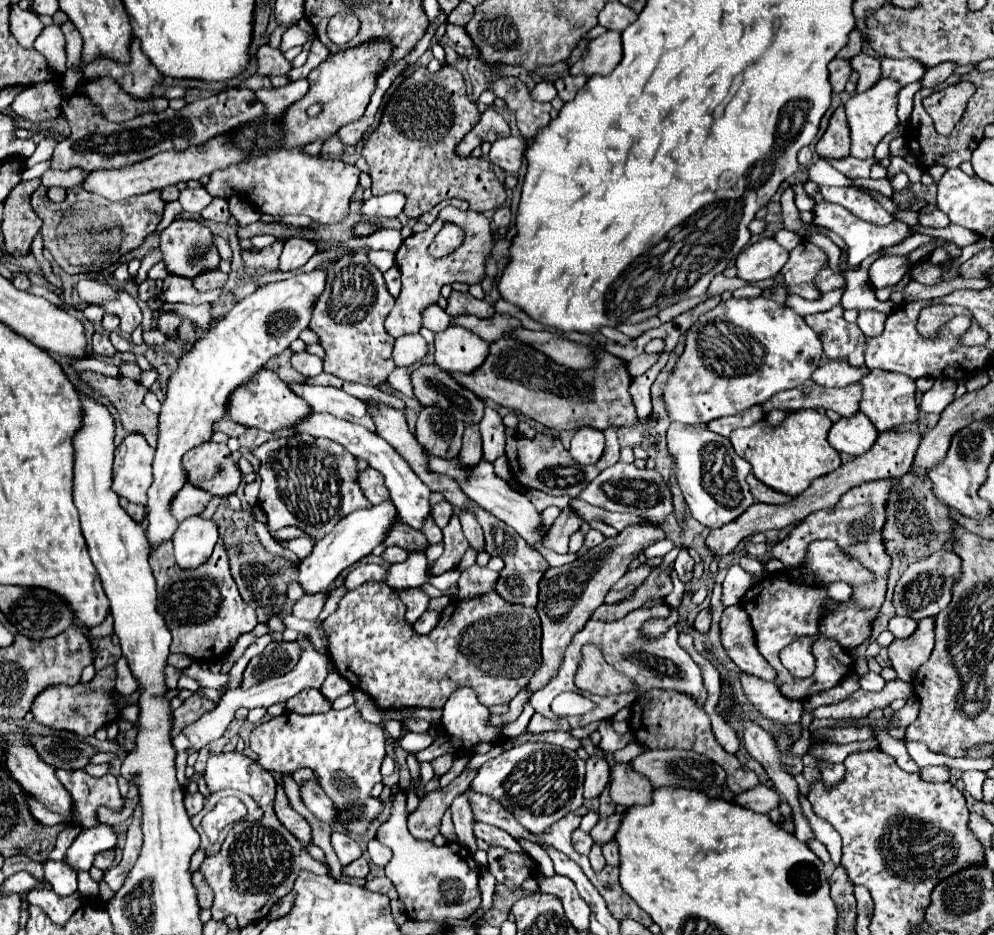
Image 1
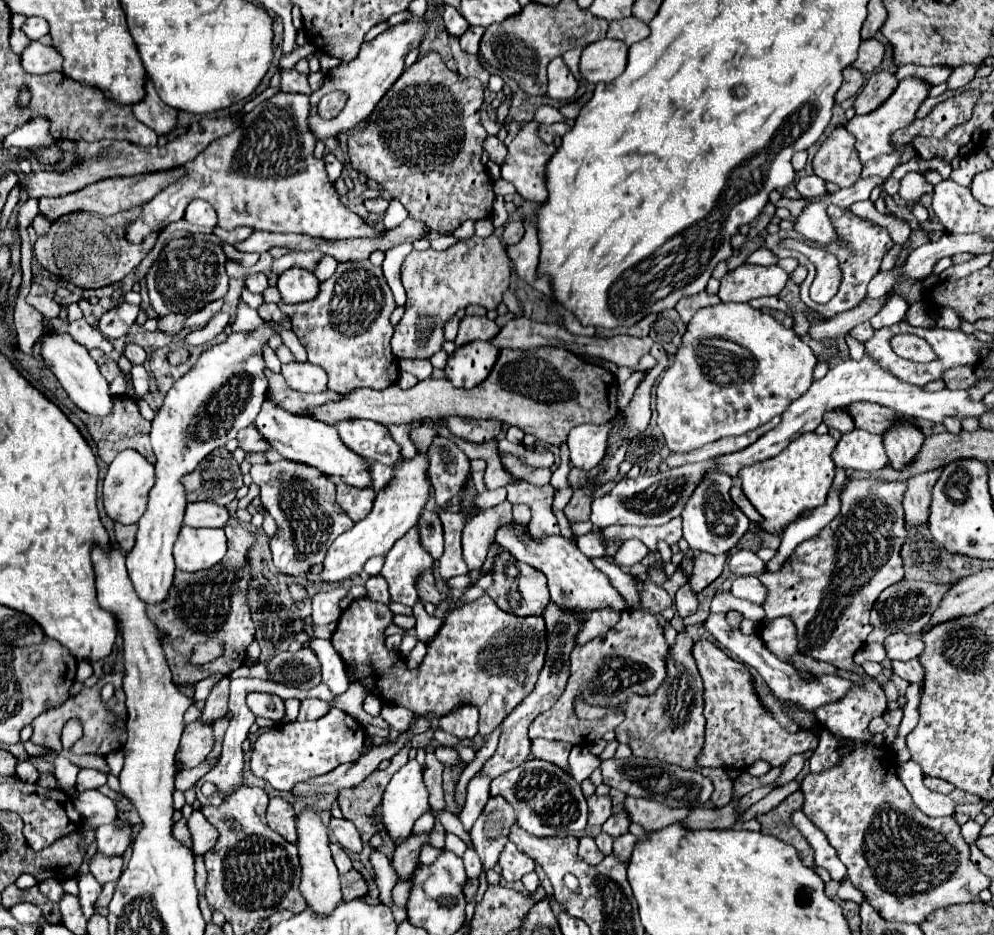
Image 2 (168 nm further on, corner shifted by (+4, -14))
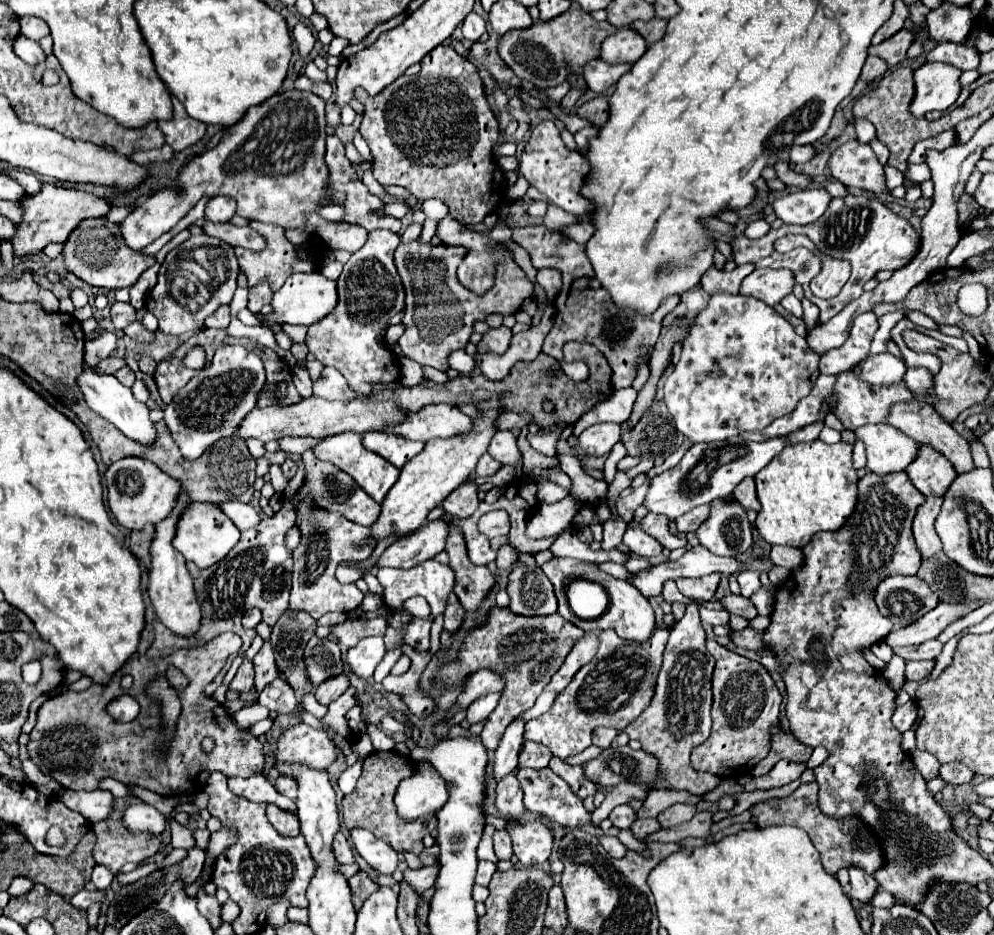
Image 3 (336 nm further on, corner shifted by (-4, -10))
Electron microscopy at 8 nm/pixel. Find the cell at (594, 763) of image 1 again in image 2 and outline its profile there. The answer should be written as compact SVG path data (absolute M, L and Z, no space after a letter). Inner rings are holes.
M594 794L588 798L588 806L590 806L590 816L588 816L590 826L602 826L602 822L606 822L612 816L610 796L596 796Z

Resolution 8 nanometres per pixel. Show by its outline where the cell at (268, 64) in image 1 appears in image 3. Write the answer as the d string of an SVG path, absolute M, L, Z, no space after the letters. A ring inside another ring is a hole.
M312 82L312 84L310 84L310 92L318 94L318 96L324 98L324 100L328 100L328 98L334 94L334 90L332 90L332 86L330 86L328 82Z

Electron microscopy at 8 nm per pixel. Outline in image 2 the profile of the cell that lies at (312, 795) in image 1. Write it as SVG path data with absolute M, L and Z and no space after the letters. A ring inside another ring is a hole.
M332 818L330 820L330 828L336 836L336 840L346 848L346 850L352 850L352 852L362 852L362 840L360 840L360 834L356 830L356 826L346 820L346 818Z

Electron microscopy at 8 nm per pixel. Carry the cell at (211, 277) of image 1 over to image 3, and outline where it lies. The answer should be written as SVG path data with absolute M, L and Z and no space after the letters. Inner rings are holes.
M220 306L212 316L206 318L204 326L206 328L226 328L230 322L230 308L228 306Z

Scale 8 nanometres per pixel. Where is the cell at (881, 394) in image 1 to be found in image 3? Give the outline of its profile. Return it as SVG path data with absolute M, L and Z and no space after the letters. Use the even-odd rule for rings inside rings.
M920 444L918 458L914 458L914 462L906 468L906 474L924 496L944 496L944 492L956 478L954 466L946 458L942 458L938 450L926 444Z

